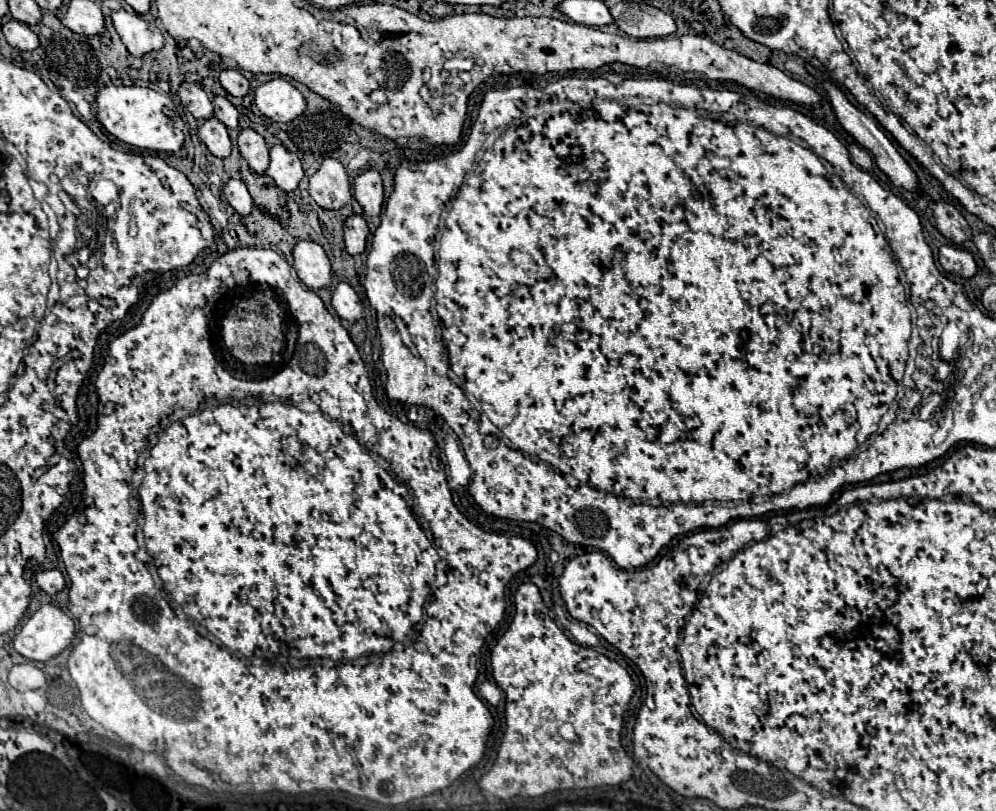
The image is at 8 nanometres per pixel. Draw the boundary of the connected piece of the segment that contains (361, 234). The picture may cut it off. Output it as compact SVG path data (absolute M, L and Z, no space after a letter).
M350 215L344 223L344 243L350 255L360 255L366 251L368 243L368 225L362 215Z

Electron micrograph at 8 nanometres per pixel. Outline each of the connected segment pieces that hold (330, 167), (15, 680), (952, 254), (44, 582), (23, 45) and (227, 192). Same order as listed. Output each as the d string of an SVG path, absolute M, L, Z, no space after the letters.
M324 159L320 169L310 177L308 191L322 209L342 209L352 199L346 169L336 159Z
M24 663L12 667L8 681L16 691L32 691L32 689L40 689L46 683L46 677L38 667Z
M942 245L938 249L938 261L946 273L958 275L958 277L972 277L976 273L976 261L974 257L956 245Z
M50 569L50 571L38 573L36 583L38 583L38 587L40 587L42 591L46 591L46 593L50 593L50 595L60 593L60 591L64 589L64 585L66 585L64 575L62 575L58 569Z
M8 21L6 25L2 25L2 31L4 31L4 37L6 41L14 47L14 49L20 49L20 51L34 51L40 41L38 41L38 35L24 23L20 21Z
M232 179L226 183L224 187L224 197L230 203L230 207L234 207L234 211L242 217L248 217L252 211L252 197L246 189L246 185L240 179Z

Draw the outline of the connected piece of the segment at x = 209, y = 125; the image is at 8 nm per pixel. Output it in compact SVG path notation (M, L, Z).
M206 119L202 125L200 125L200 133L198 137L206 143L208 151L220 159L228 157L232 147L230 147L230 137L228 137L228 129L216 119Z

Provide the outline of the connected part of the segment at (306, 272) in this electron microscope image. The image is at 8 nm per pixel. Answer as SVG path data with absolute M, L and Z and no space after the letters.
M298 241L292 255L294 255L294 269L306 287L322 289L332 283L330 261L318 243Z

